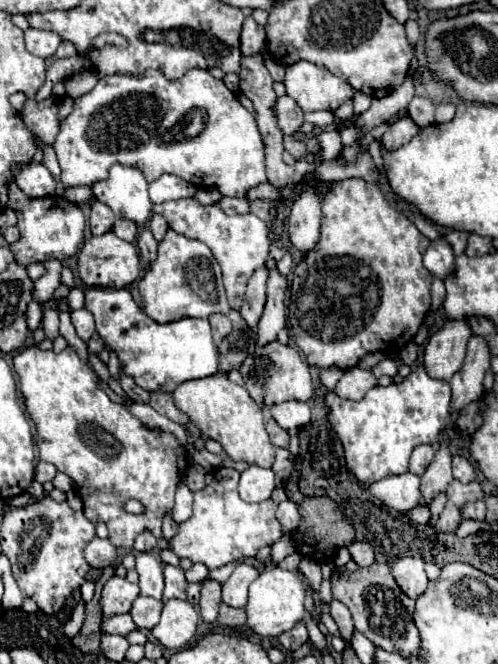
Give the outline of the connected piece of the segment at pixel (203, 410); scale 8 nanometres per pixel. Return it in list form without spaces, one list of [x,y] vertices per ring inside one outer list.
[[[209,375],[203,379],[191,379],[181,383],[173,391],[173,401],[181,413],[185,413],[207,439],[215,439],[223,445],[225,453],[233,461],[247,461],[259,467],[271,467],[275,461],[275,447],[269,443],[265,431],[265,419],[261,407],[251,399],[251,395],[231,383],[225,375]]]

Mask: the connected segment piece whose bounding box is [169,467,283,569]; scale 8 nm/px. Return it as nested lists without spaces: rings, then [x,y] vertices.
[[[219,467],[213,471],[213,481],[205,485],[201,491],[195,491],[195,505],[193,505],[193,515],[179,523],[179,531],[173,539],[169,539],[169,549],[175,551],[177,557],[189,557],[193,563],[205,563],[209,569],[239,561],[243,557],[255,557],[255,553],[265,547],[273,545],[281,535],[281,525],[275,517],[277,505],[273,501],[261,501],[261,503],[247,503],[239,497],[237,493],[237,481],[239,481],[239,471],[229,469],[229,467]]]

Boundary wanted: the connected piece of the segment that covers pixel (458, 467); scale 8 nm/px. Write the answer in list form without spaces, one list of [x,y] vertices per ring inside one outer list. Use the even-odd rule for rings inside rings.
[[[461,455],[453,457],[453,477],[461,483],[471,483],[475,481],[475,467]]]

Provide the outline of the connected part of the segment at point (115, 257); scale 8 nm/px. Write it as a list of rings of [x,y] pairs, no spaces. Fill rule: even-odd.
[[[113,231],[101,235],[101,237],[91,237],[85,241],[81,253],[79,253],[79,277],[83,279],[85,285],[89,287],[113,287],[121,289],[137,281],[139,277],[139,253],[133,243],[127,243],[119,239]]]

